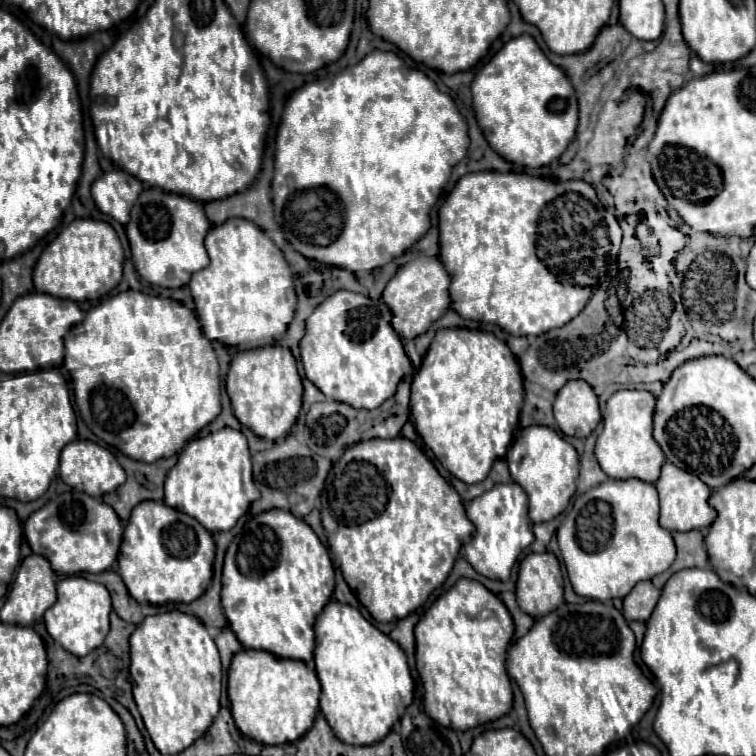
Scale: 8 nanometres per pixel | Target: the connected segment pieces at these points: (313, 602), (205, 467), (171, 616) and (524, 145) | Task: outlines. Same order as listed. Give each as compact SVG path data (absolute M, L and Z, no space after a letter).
M268 510L262 512L254 518L250 518L244 524L244 532L240 532L232 544L226 550L226 558L224 558L224 572L222 572L222 608L224 614L230 622L230 630L234 630L236 638L242 642L244 648L254 648L254 650L266 650L272 652L280 658L290 658L290 660L300 660L300 662L312 662L312 654L314 654L314 620L316 616L322 612L322 608L326 606L326 602L330 602L334 592L334 568L328 556L326 546L320 542L320 538L314 534L314 530L300 518L296 518L294 514L290 514L288 510Z
M222 428L208 434L206 438L190 440L178 454L176 466L168 472L164 492L166 506L190 514L206 530L232 530L240 516L244 516L250 504L260 496L254 482L250 450L244 434L240 430Z
M178 610L148 616L130 636L130 678L134 680L134 700L142 714L144 726L162 754L178 754L186 750L194 740L202 738L210 728L214 716L220 710L222 690L222 666L216 644L206 626L196 616L182 614Z
M530 34L512 38L472 82L476 120L488 144L508 162L542 168L562 156L576 134L578 100L566 74L554 66Z

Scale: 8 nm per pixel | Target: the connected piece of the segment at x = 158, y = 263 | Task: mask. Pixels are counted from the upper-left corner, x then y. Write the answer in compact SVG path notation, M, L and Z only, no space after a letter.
M146 188L132 208L126 234L130 240L132 262L138 274L162 288L182 288L190 282L190 276L208 266L208 254L204 238L210 230L210 222L200 202L170 194L160 188Z

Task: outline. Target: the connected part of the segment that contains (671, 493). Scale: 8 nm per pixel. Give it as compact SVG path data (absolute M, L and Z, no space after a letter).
M666 462L662 466L662 476L654 484L658 494L660 494L660 518L658 524L670 532L690 532L690 530L708 530L712 522L716 520L716 510L708 504L708 498L712 490L700 480L694 478L694 474L688 474L674 466L672 462Z

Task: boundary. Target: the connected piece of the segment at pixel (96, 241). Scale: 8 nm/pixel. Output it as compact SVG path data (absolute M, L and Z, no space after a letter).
M78 218L42 252L34 268L34 286L42 294L74 302L96 300L108 294L122 280L124 252L114 228L108 222Z

